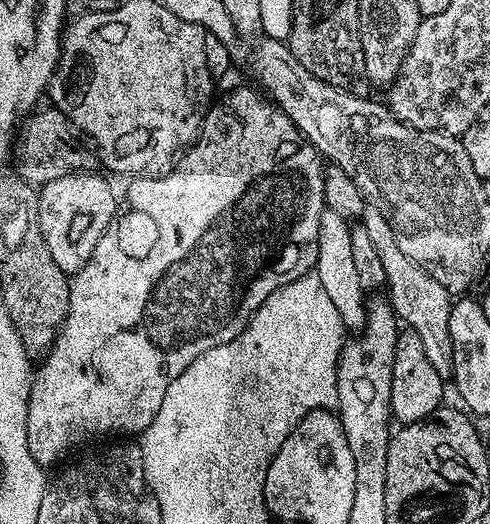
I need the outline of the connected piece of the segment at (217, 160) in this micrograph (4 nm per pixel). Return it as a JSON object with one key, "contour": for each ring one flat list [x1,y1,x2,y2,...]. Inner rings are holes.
{"contour":[[236,87,233,91,226,92,221,99,219,96,219,98,215,100,214,105,209,106,208,114,204,117,204,125,200,129,200,134,196,136,195,143,191,144,191,146,175,160,174,165,169,166,167,170,161,174,151,177,136,177,129,182,132,184,129,185,128,192,122,195,122,206,119,208,116,218,113,219,112,224,108,226,106,233,102,233,98,245,94,245,94,251,90,253,90,257,86,261,83,269,81,269,78,274,71,276,70,286,68,288,68,312,64,318,64,323,60,326,59,333,56,334,56,340,53,341,51,347,48,348,46,354,43,356,43,359,45,358,44,364,42,364,41,367,37,366,32,376,32,388,28,393,28,448,34,457,34,461,38,461,41,465,56,463,67,451,74,450,79,443,84,443,87,439,96,439,99,435,116,435,112,437,120,437,123,436,120,434,125,431,125,433,128,434,125,436,139,436,150,425,150,421,154,421,154,413,158,413,158,405,162,405,162,397,166,397,166,389,170,385,170,381,178,378,182,373,182,369,186,369,186,365,190,365,199,355,206,353,206,349,214,349,218,345,237,339,242,333,242,329,246,329,246,325,252,320,252,314,264,304,266,297,270,297,270,293,282,289,282,285,290,285,290,281,294,281,299,275,309,274,309,272,315,268,316,258,318,257,318,225,320,224,320,212,324,201,325,166,322,162,320,163,321,156,318,154,316,148,300,134,298,128,284,116,284,112,273,106,263,94,260,95,251,91,248,87]]}

